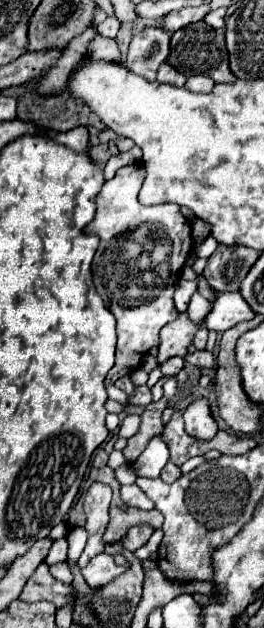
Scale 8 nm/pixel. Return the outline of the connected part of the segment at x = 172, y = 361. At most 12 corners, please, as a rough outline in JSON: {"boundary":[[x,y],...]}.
{"boundary":[[183,356],[163,362],[161,372],[175,376],[185,364]]}

